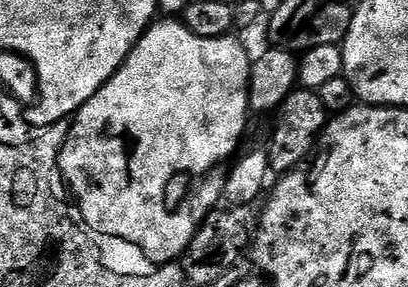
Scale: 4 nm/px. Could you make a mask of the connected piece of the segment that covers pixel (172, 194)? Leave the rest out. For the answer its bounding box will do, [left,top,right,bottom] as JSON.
[59,18,253,266]

